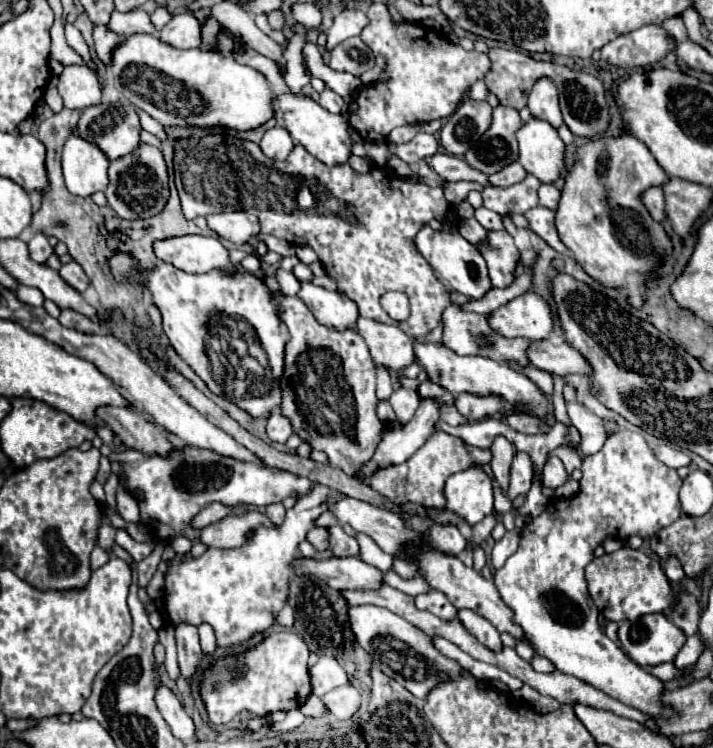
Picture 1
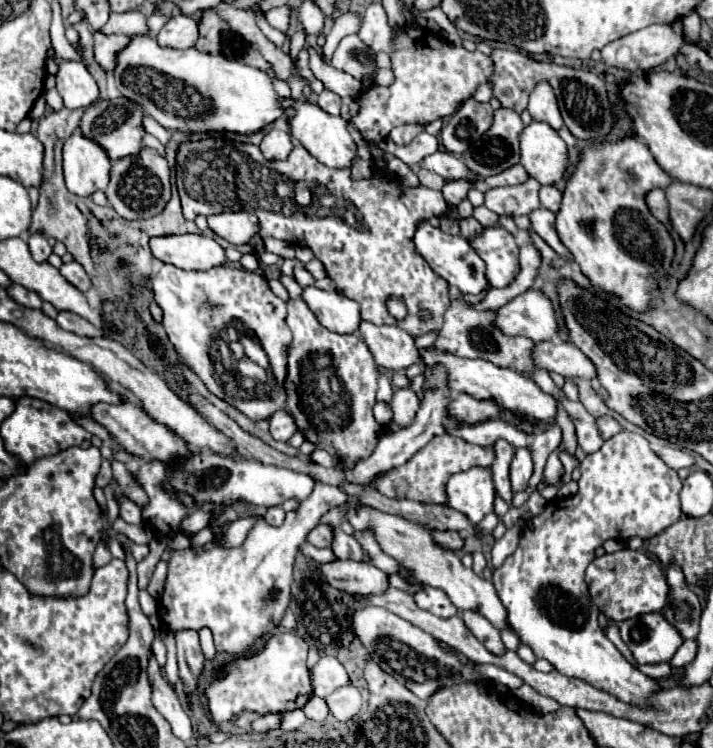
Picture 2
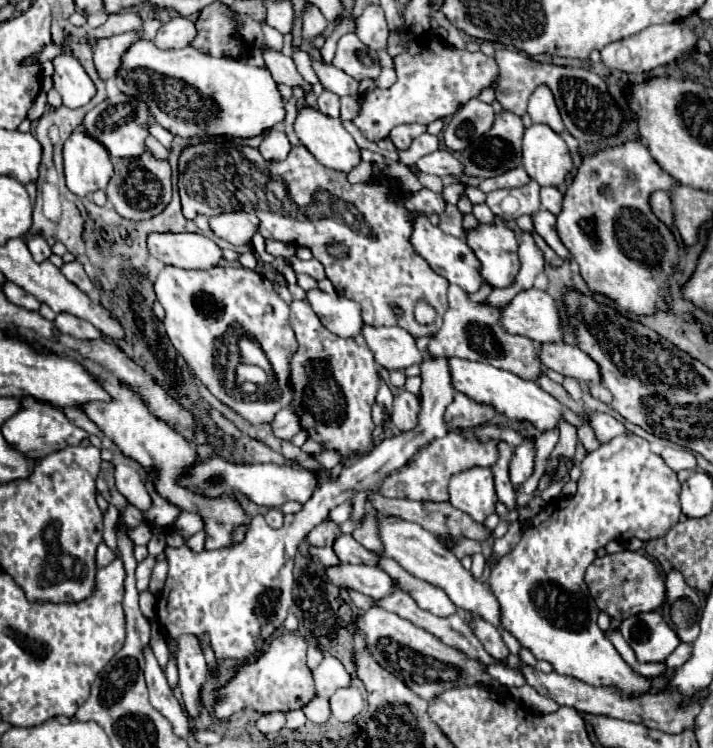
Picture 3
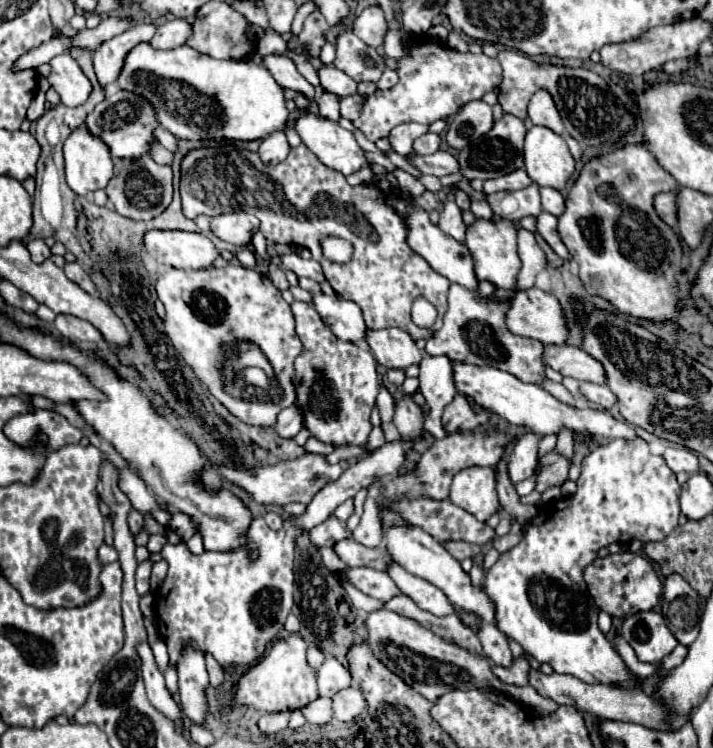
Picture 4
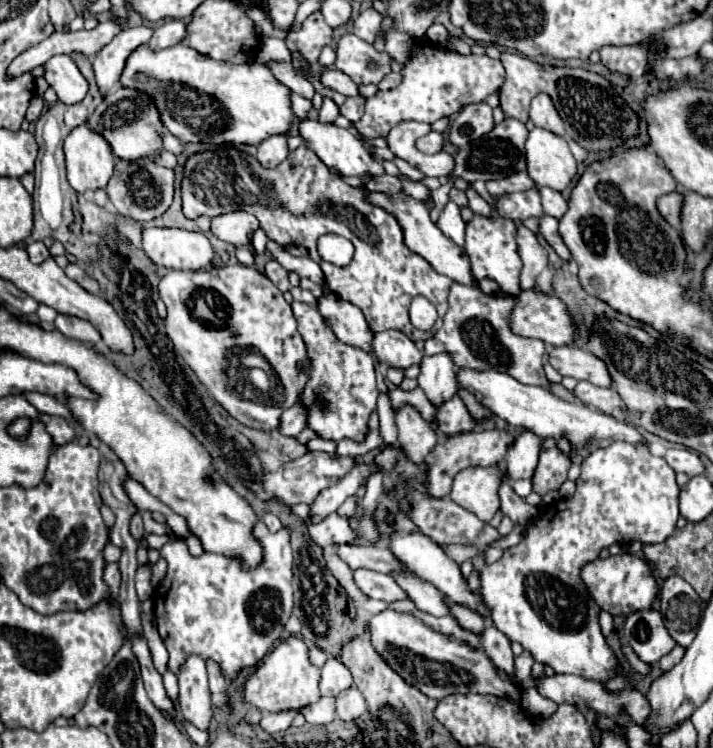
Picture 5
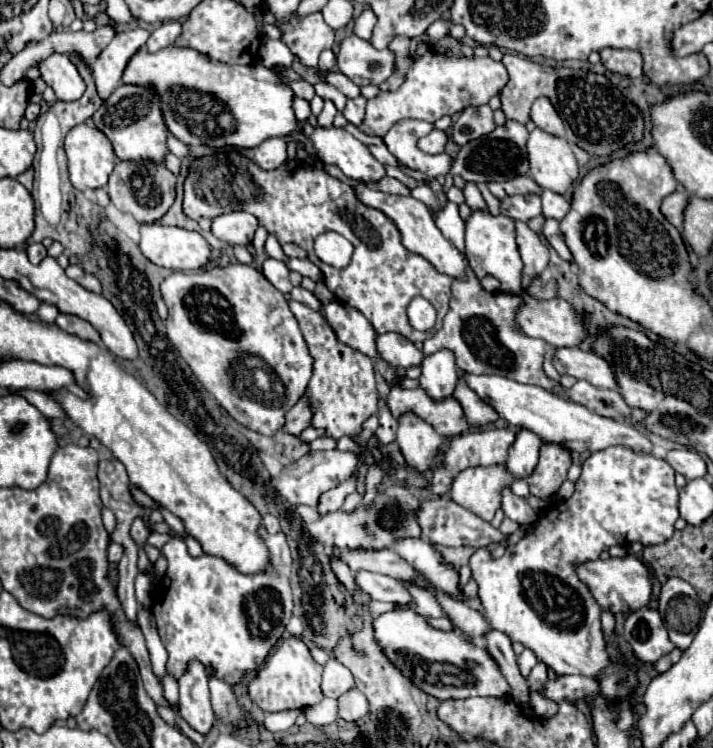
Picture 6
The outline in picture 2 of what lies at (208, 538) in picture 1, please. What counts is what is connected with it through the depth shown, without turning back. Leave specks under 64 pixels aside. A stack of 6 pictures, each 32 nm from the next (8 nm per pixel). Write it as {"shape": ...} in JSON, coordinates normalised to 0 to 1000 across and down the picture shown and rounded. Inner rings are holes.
{"shape":[[[342,690],[342,693],[320,701],[311,730],[323,730],[323,733],[337,730],[345,722],[345,711],[351,711],[351,706],[356,703],[356,695],[359,695],[356,690]],[[286,706],[286,709],[275,711],[275,714],[266,719],[266,730],[269,730],[269,733],[278,733],[278,730],[286,730],[286,727],[292,727],[292,725],[297,725],[297,722],[300,722],[297,709],[295,709],[295,706]]]}

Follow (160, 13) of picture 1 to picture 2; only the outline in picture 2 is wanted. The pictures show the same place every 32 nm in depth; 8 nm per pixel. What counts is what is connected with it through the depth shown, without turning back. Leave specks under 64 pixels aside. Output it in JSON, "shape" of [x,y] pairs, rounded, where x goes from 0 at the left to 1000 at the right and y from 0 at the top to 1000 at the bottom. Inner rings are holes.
{"shape":[[[224,16],[216,19],[216,21],[210,21],[210,24],[208,24],[208,32],[210,32],[210,43],[208,43],[208,48],[219,51],[219,45],[222,45],[224,37],[233,32],[233,27],[236,27],[236,24],[233,24],[230,19],[224,19]]]}

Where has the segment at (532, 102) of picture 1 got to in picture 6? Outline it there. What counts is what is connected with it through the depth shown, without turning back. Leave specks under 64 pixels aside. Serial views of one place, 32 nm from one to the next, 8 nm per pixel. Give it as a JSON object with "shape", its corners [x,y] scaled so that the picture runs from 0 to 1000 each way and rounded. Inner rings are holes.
{"shape":[[[755,131],[746,139],[746,160],[763,176],[771,176],[774,182],[783,182],[783,184],[791,182],[791,163],[785,160],[783,150],[777,147],[769,131]]]}

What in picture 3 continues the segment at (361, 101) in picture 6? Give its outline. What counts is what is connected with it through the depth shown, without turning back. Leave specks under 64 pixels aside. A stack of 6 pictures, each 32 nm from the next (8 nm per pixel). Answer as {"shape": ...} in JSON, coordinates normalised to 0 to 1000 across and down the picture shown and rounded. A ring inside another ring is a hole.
{"shape":[[[482,128],[477,131],[477,158],[480,160],[496,160],[502,155],[508,131],[499,128]]]}

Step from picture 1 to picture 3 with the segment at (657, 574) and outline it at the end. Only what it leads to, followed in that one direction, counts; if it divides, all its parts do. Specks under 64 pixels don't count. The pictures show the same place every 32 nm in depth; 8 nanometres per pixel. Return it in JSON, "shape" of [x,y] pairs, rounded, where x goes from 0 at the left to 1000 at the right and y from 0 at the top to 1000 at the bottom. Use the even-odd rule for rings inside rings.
{"shape":[[[875,735],[867,741],[850,741],[847,746],[836,746],[825,757],[819,775],[836,810],[864,829],[878,829],[898,818],[923,816],[934,799],[931,773],[920,762],[917,751],[898,738]]]}

